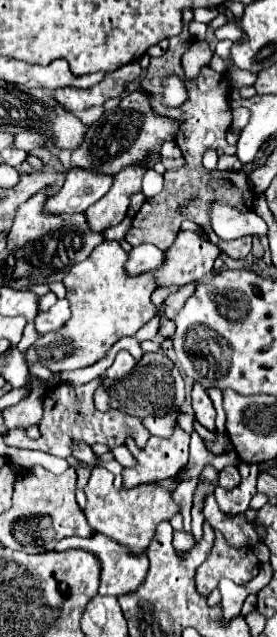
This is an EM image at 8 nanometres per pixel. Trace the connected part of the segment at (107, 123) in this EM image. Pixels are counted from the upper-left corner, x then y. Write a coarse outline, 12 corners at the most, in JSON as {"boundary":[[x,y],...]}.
{"boundary":[[135,90],[99,122],[71,166],[117,174],[175,140],[177,120]]}

